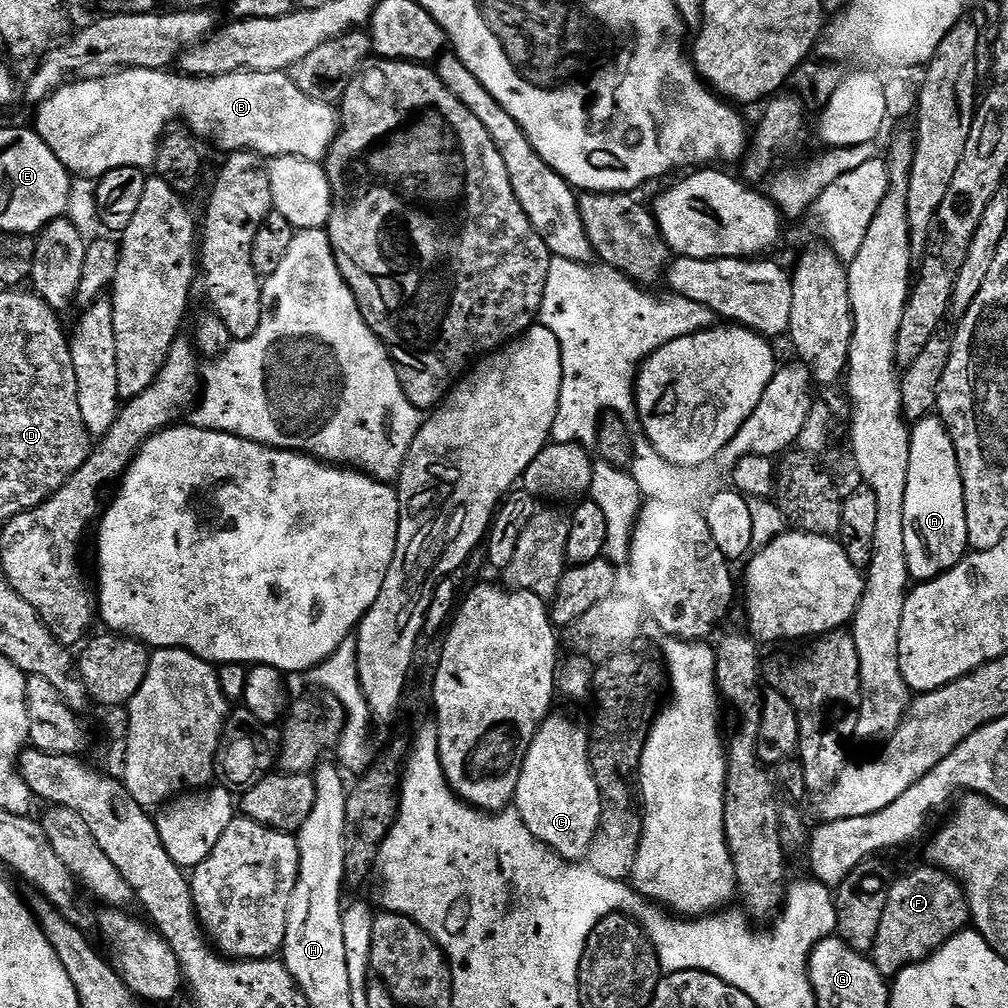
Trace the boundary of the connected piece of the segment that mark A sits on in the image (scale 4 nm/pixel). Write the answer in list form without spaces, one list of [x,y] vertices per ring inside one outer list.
[[[929,414],[923,420],[915,421],[911,425],[910,435],[910,474],[906,482],[906,562],[908,575],[913,581],[923,582],[932,580],[948,572],[958,561],[964,559],[969,551],[968,531],[966,530],[966,502],[964,501],[964,487],[960,477],[958,458],[954,450],[954,442],[940,421],[939,415]]]

